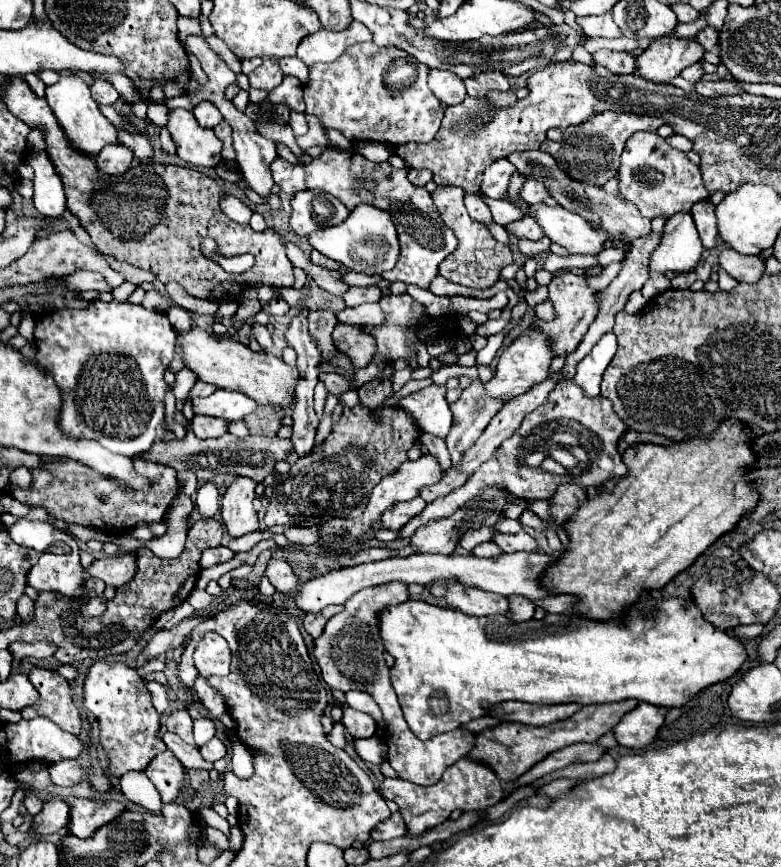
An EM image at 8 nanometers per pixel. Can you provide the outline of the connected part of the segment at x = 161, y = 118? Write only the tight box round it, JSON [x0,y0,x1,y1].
[147,103,168,127]

